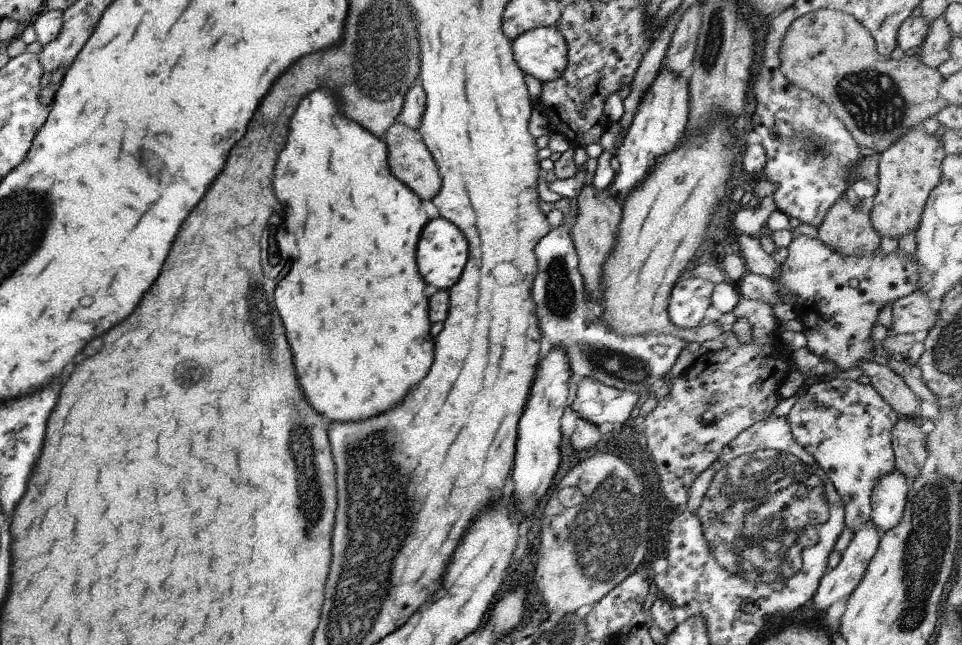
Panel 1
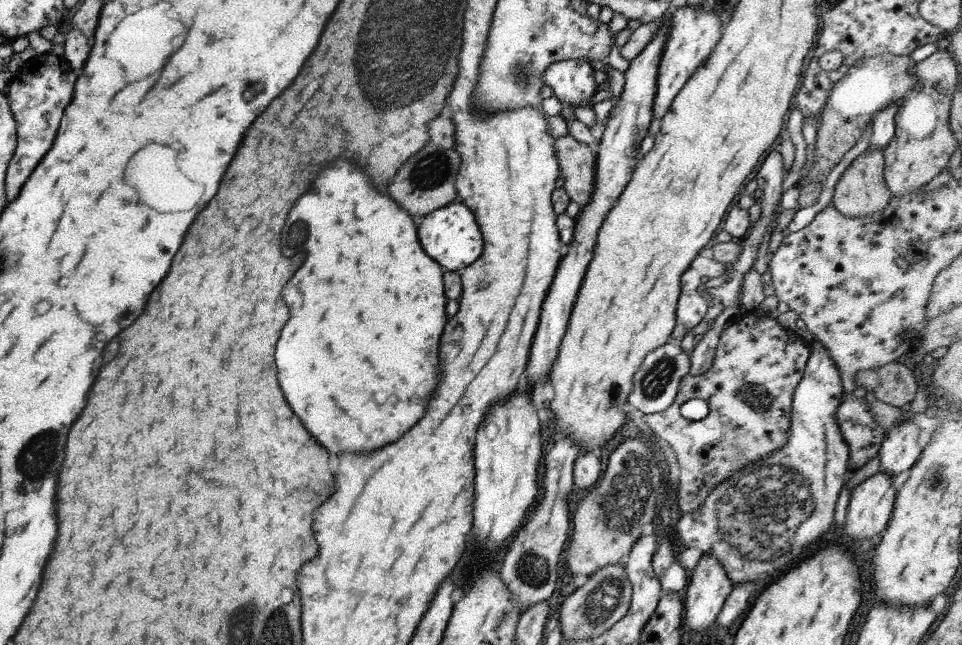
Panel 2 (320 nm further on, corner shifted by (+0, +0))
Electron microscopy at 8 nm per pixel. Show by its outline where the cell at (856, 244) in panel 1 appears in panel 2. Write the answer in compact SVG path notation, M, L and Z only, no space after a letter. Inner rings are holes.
M871 150L871 152L863 152L859 154L845 168L841 174L839 181L835 184L832 196L832 206L839 215L851 218L859 218L869 216L877 212L882 212L891 198L891 194L887 190L887 186L883 181L883 162L882 152L879 150Z

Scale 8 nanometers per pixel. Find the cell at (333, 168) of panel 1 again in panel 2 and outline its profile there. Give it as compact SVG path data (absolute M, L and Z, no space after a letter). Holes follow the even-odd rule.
M335 162L333 166L325 168L311 188L313 196L319 196L319 202L315 210L291 210L287 218L293 218L297 222L307 224L307 258L303 264L295 270L295 274L287 280L283 286L283 302L289 308L289 320L281 328L277 346L275 346L275 366L277 366L277 384L291 408L291 412L301 420L303 428L315 438L317 444L321 444L329 454L341 454L341 452L371 452L385 444L395 442L411 424L419 420L425 412L425 404L431 398L431 392L435 390L435 380L439 378L439 360L437 360L437 346L439 336L445 326L445 297L442 285L443 268L432 258L429 258L421 248L416 230L411 217L405 209L402 209L394 200L391 200L383 192L375 192L367 178L357 172L347 162Z

